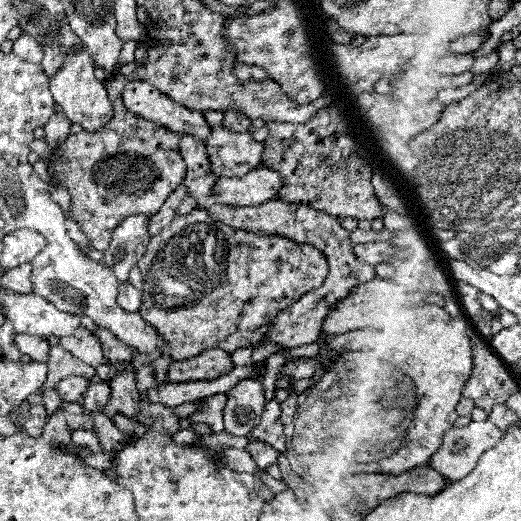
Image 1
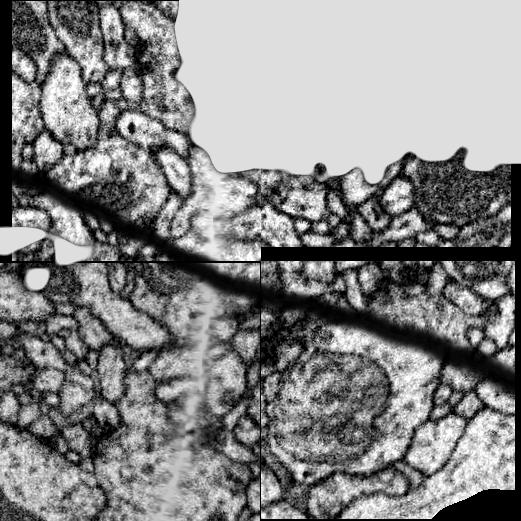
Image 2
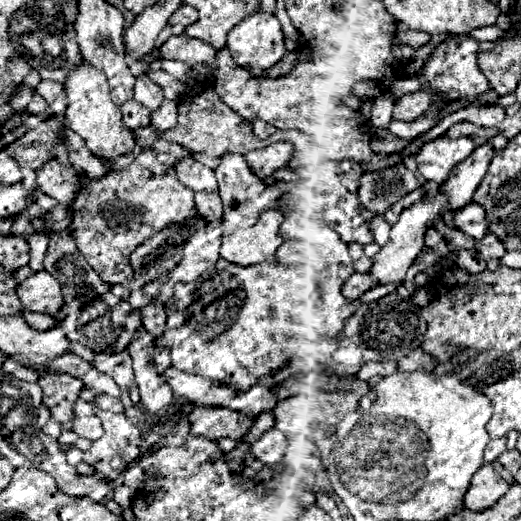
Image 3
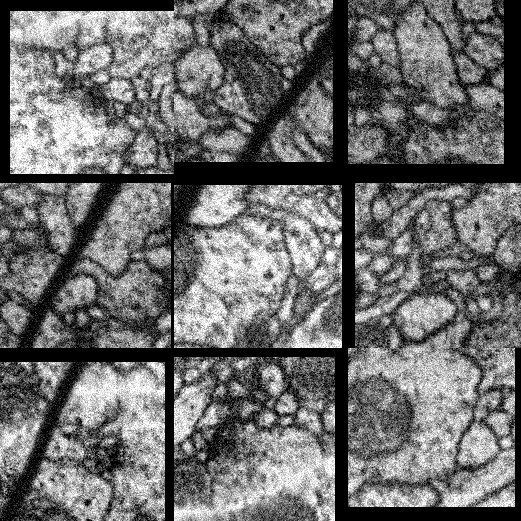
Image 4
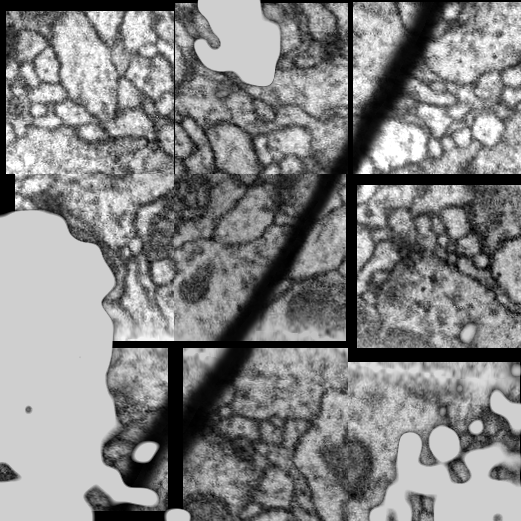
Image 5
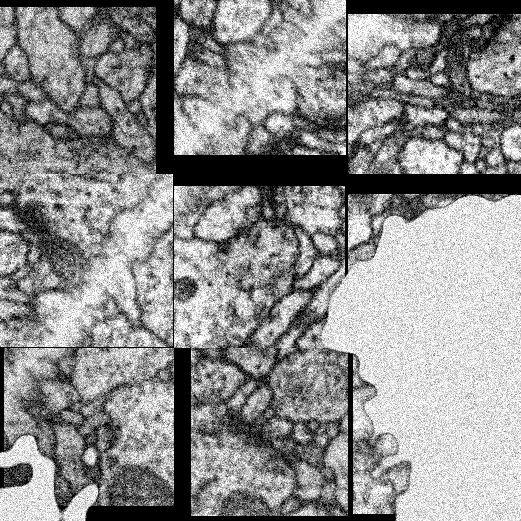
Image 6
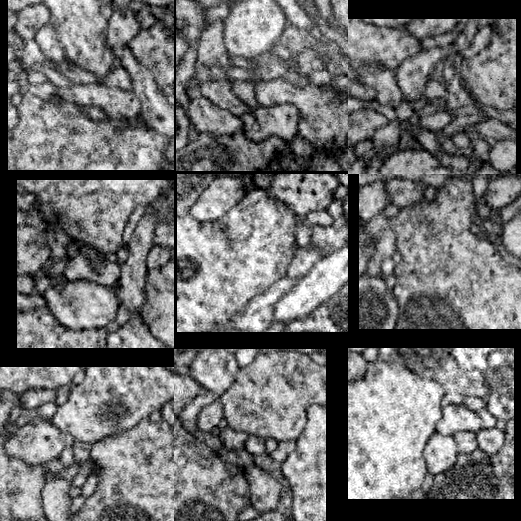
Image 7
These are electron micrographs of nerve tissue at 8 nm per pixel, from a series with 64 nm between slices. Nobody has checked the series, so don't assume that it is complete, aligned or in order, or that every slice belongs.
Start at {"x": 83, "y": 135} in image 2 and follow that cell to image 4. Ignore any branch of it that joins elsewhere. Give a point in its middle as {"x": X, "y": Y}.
{"x": 428, "y": 64}

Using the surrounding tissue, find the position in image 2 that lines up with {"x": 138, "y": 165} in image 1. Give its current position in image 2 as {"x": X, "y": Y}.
{"x": 126, "y": 191}

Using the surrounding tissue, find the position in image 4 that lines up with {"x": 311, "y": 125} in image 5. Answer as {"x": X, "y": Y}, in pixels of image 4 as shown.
{"x": 98, "y": 271}

